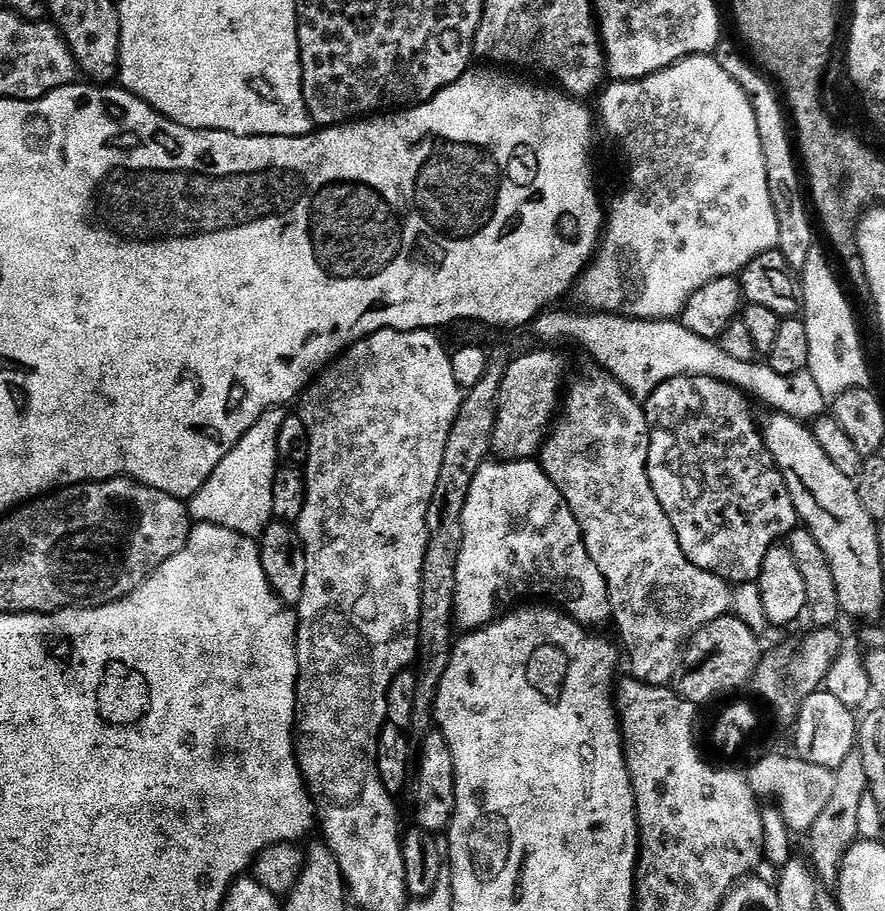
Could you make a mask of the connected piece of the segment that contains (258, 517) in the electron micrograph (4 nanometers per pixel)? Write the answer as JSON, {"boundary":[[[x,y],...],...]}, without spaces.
{"boundary":[[[283,407],[266,410],[250,430],[218,462],[214,474],[187,501],[188,515],[196,524],[217,524],[243,536],[259,537],[267,524],[271,524],[274,474],[281,463],[278,454],[278,430],[286,415]]]}

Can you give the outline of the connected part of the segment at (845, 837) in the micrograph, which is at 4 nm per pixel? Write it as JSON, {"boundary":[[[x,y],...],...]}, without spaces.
{"boundary":[[[859,751],[852,752],[842,762],[842,766],[834,769],[834,794],[830,797],[822,814],[815,819],[812,829],[806,834],[808,840],[808,852],[812,855],[810,859],[811,867],[815,875],[825,885],[835,885],[840,876],[840,867],[846,858],[846,854],[851,850],[853,844],[860,839],[858,834],[858,809],[862,798],[868,795],[868,783],[866,782],[866,769],[862,767],[862,758]]]}

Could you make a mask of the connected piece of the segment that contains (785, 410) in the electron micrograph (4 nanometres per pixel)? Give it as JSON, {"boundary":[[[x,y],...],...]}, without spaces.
{"boundary":[[[545,310],[532,319],[530,331],[540,340],[552,340],[555,336],[569,336],[572,340],[584,344],[585,348],[601,363],[599,364],[609,375],[612,375],[618,383],[627,389],[631,396],[644,402],[648,397],[662,386],[670,378],[679,376],[712,376],[715,380],[725,380],[728,384],[735,385],[736,388],[746,393],[749,397],[761,400],[764,404],[772,407],[773,413],[789,416],[795,420],[805,422],[815,422],[826,412],[826,398],[819,388],[818,382],[812,377],[811,372],[805,370],[793,376],[783,376],[778,374],[766,362],[756,360],[743,360],[734,358],[731,354],[726,354],[722,350],[719,342],[707,340],[706,338],[686,330],[686,326],[681,324],[679,319],[671,320],[636,320],[633,316],[621,316],[614,312],[593,312],[591,310],[576,310],[580,312],[552,312],[556,310]]]}

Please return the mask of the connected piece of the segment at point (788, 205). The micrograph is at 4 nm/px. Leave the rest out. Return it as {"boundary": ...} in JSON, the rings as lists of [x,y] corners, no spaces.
{"boundary":[[[724,38],[716,47],[714,55],[716,61],[722,66],[722,70],[726,70],[726,74],[730,74],[730,78],[734,78],[741,84],[745,94],[752,99],[752,108],[758,118],[758,134],[762,138],[762,154],[766,158],[766,178],[770,186],[770,198],[774,202],[774,210],[778,214],[776,248],[782,254],[782,258],[786,258],[790,262],[792,268],[803,270],[810,258],[810,250],[817,247],[818,241],[816,241],[815,234],[812,233],[814,216],[810,211],[810,200],[806,195],[805,185],[804,188],[800,185],[802,172],[798,167],[798,156],[794,151],[793,137],[790,135],[790,124],[786,119],[786,108],[777,89],[751,63],[748,65],[744,61],[745,53],[741,52],[728,41],[728,38]]]}

